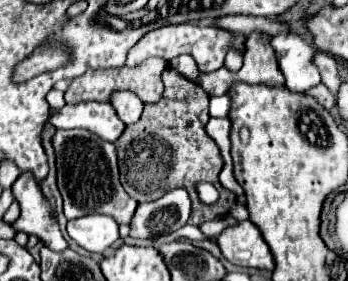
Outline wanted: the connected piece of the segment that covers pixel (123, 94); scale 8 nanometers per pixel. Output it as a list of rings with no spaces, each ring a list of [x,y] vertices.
[[[115,91],[111,95],[111,105],[119,111],[119,117],[125,123],[135,123],[141,117],[141,99],[130,91]]]

